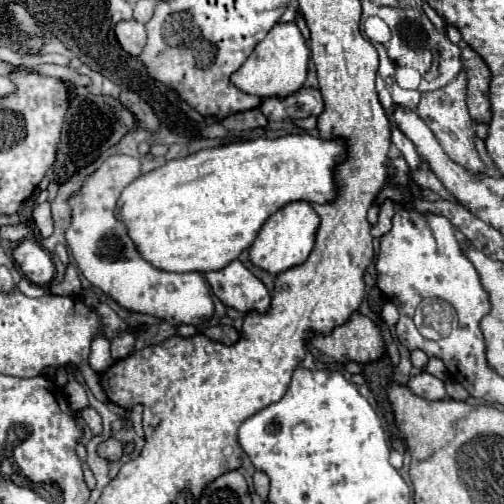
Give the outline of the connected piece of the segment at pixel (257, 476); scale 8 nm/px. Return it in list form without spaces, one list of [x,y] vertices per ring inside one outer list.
[[[256,471],[254,473],[254,491],[266,501],[266,497],[268,497],[268,477],[262,473],[262,471]]]

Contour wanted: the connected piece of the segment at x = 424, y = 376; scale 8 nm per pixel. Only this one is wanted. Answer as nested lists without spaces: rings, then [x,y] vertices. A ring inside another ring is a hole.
[[[422,371],[420,375],[416,377],[410,377],[408,381],[408,389],[418,395],[418,397],[424,397],[428,401],[438,401],[438,399],[444,399],[446,397],[446,389],[444,389],[444,383],[440,379],[436,379],[434,375]]]

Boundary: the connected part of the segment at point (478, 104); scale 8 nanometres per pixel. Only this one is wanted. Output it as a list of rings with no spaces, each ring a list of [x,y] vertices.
[[[470,47],[462,49],[462,63],[468,77],[468,109],[474,121],[490,123],[490,99],[488,99],[488,87],[490,87],[490,69],[484,63],[484,59]]]

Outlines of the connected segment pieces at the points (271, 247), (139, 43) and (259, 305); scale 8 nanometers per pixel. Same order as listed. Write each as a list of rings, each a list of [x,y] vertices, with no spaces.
[[[306,201],[288,203],[286,207],[276,211],[258,231],[258,237],[250,247],[252,265],[256,265],[272,275],[292,269],[296,265],[302,265],[314,247],[314,235],[316,235],[318,223],[320,223],[320,219],[314,213],[314,209],[310,207],[310,203],[306,203]]]
[[[134,19],[120,21],[116,25],[116,39],[126,53],[130,53],[132,57],[138,57],[144,49],[144,43],[146,43],[146,29],[142,23],[138,23]]]
[[[238,259],[218,271],[208,271],[206,279],[212,293],[226,305],[242,313],[252,309],[264,313],[270,307],[270,293],[260,279],[256,279]]]

